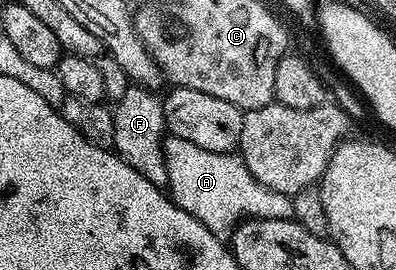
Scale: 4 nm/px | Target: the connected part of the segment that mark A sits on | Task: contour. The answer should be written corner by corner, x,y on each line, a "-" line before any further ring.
171,136
163,140
163,153
168,173
166,190
172,201
217,236
235,231
239,223
251,218
292,218
291,197
258,184
239,153
210,152
198,148
198,144
190,144
190,140

